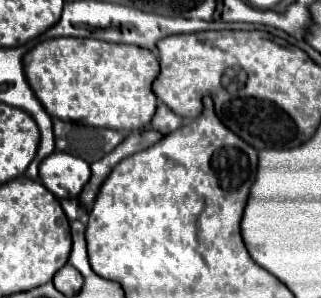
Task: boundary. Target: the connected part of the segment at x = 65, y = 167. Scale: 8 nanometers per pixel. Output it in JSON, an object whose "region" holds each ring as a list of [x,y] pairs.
{"region":[[[53,153],[39,165],[39,177],[57,199],[77,198],[91,177],[91,169],[83,159]]]}

